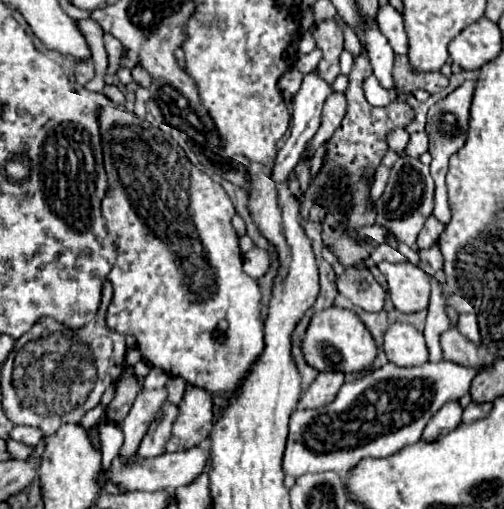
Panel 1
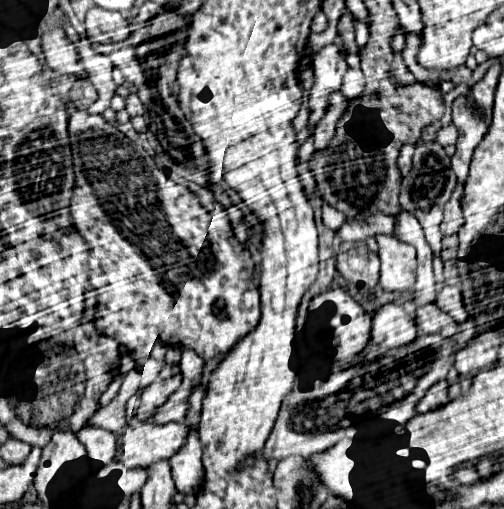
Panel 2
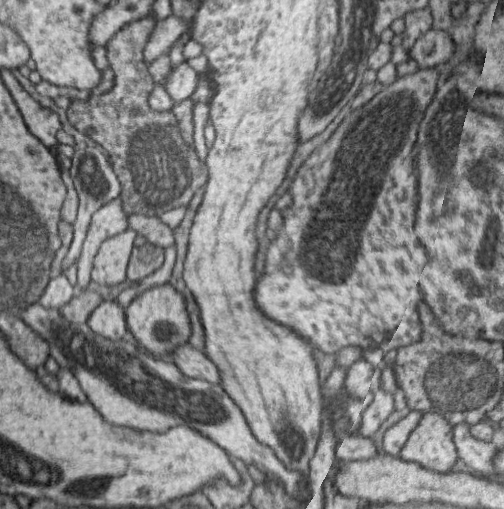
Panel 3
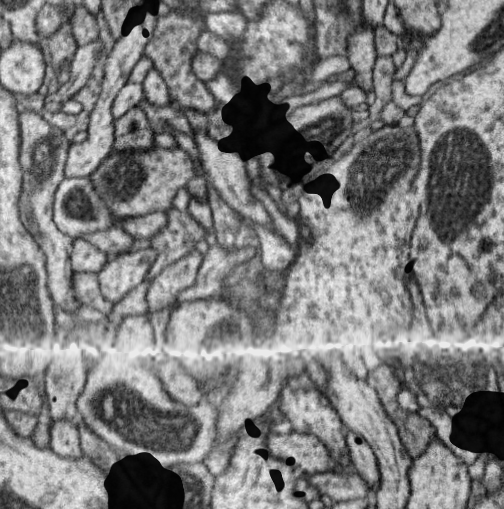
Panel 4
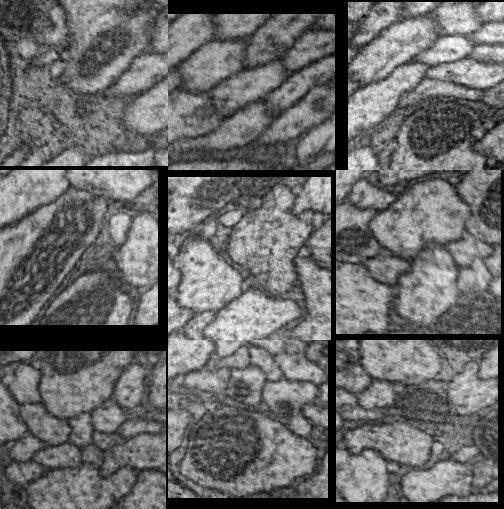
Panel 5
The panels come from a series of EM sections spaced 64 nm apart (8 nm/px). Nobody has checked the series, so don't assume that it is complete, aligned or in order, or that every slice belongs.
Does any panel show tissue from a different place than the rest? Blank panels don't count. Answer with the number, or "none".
5

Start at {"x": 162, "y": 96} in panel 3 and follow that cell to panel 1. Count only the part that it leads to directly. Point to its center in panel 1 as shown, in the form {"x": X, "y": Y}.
{"x": 336, "y": 106}

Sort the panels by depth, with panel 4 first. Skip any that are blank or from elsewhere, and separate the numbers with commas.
4, 1, 2, 3

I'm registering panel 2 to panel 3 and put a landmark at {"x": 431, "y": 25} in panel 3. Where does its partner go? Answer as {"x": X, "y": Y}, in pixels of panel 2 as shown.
{"x": 82, "y": 70}

